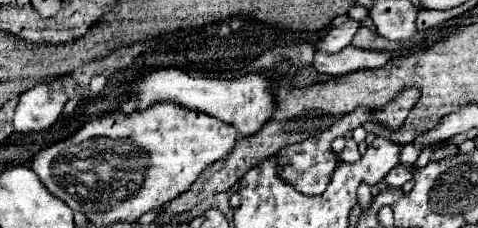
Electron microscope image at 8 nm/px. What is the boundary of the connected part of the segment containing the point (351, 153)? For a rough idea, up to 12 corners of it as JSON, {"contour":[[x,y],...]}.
{"contour":[[354,139],[338,153],[342,163],[356,163],[360,159]]}

